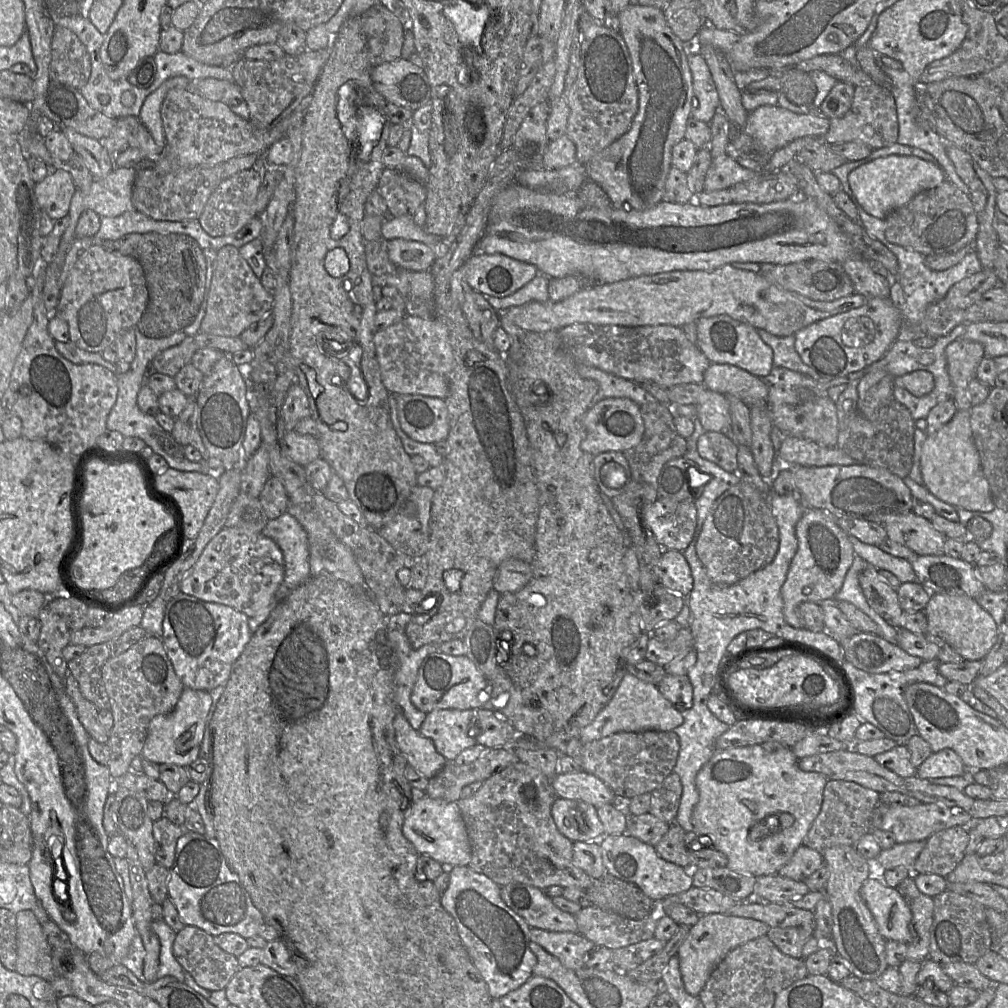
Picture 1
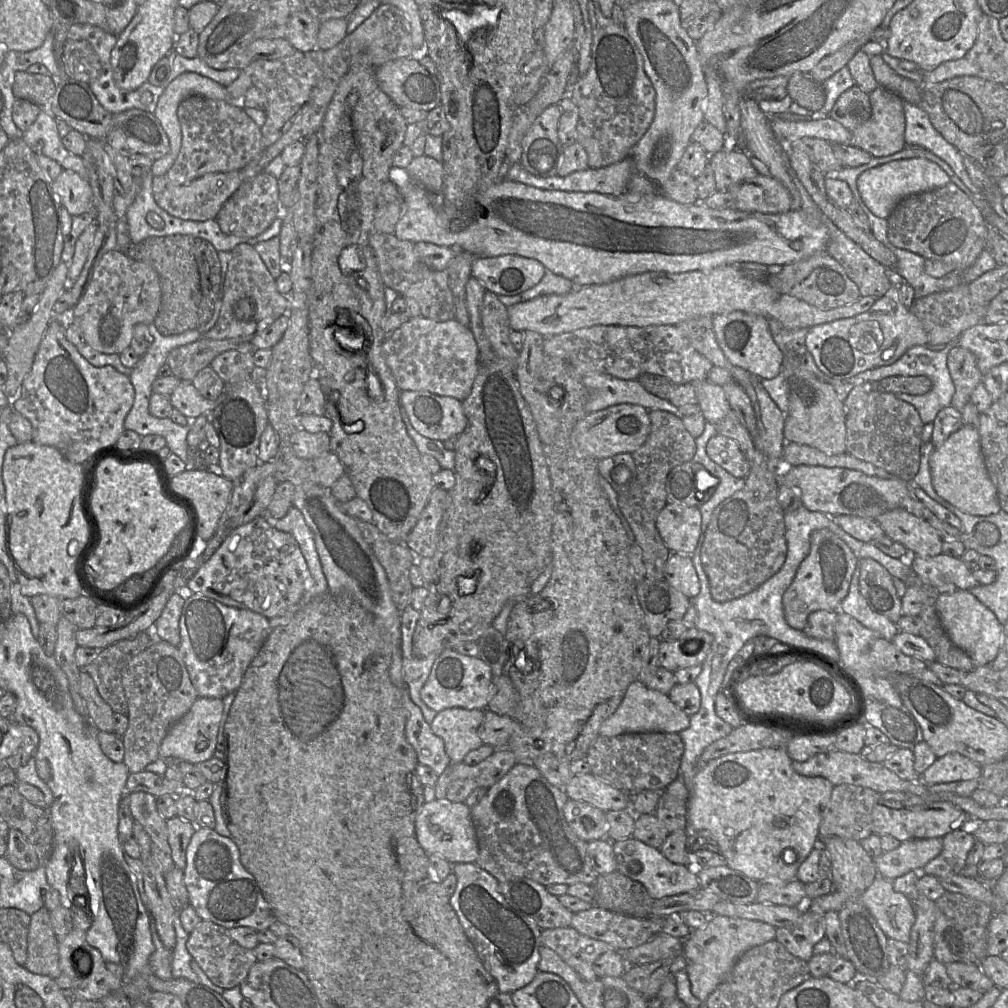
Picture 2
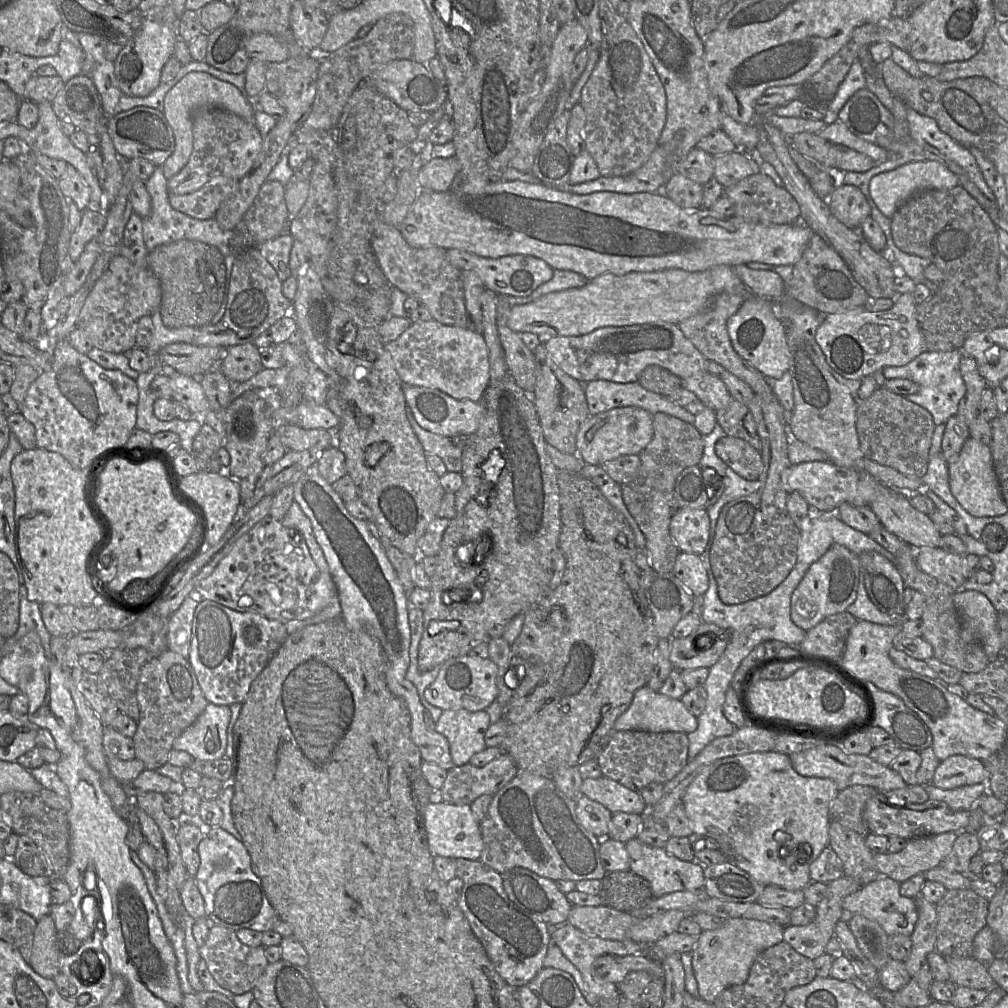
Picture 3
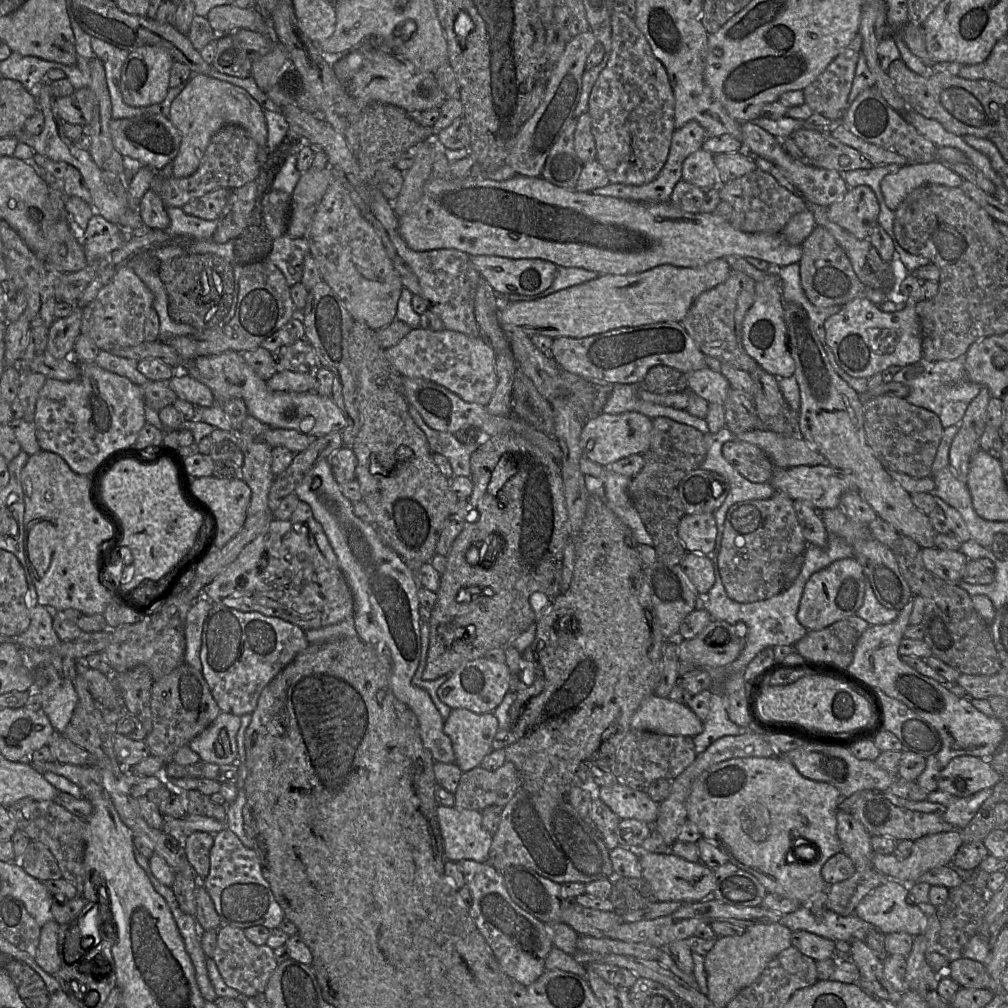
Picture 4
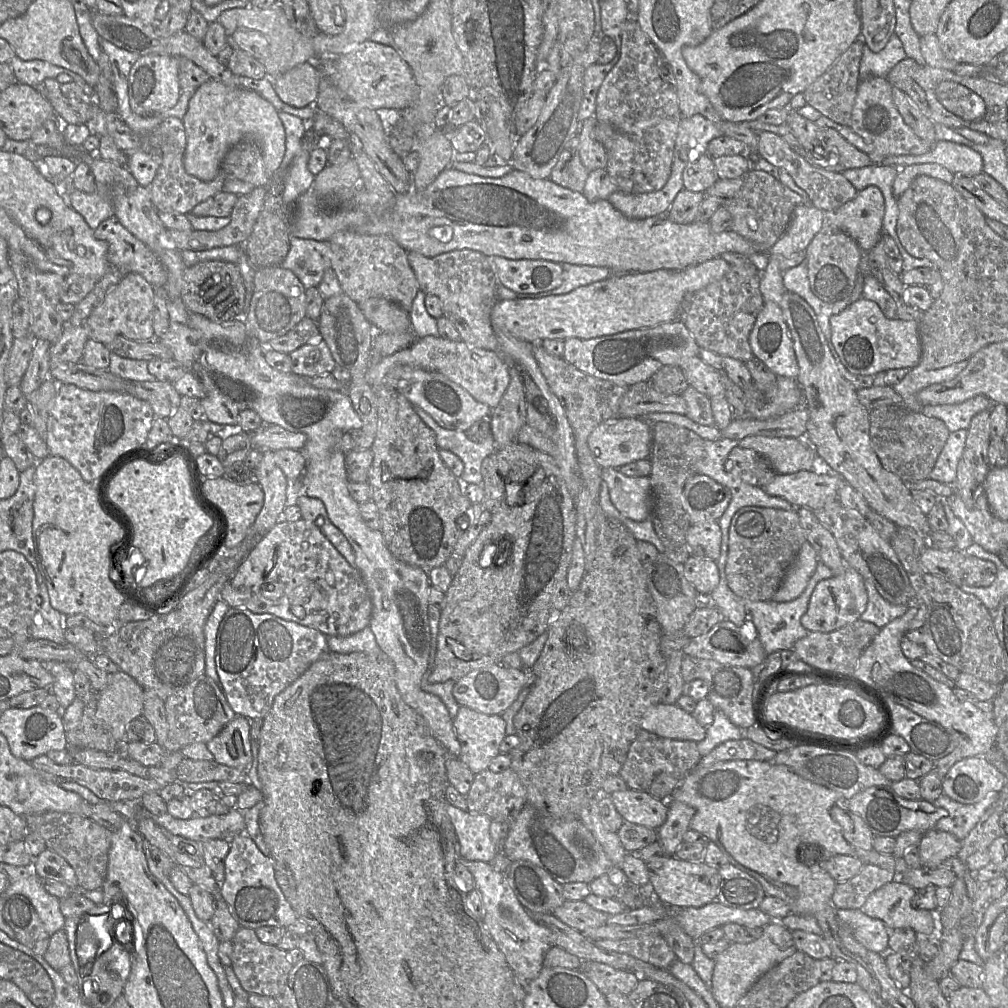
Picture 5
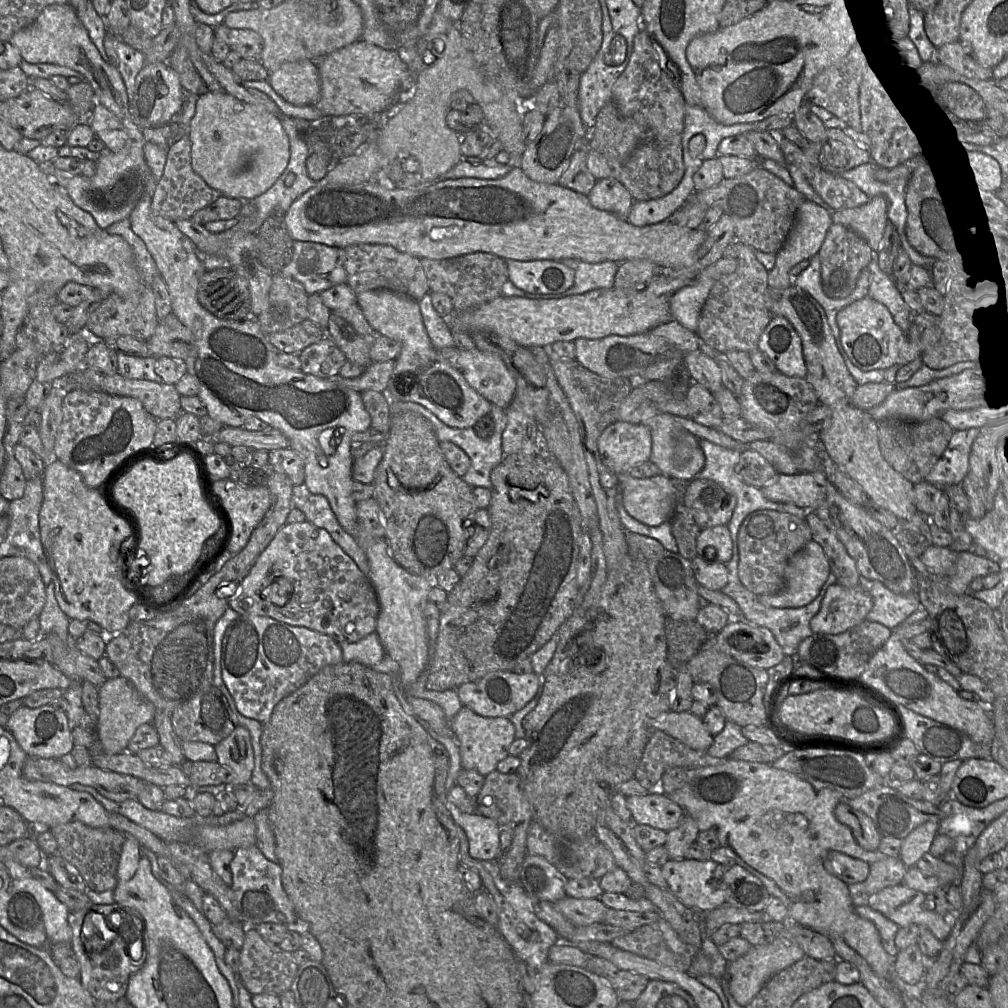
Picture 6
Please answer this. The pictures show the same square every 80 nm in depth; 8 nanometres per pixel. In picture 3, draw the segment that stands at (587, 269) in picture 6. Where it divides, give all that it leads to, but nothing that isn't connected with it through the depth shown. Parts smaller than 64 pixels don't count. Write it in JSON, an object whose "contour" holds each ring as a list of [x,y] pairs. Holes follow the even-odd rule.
{"contour":[[[554,270],[553,277],[548,282],[542,284],[526,297],[511,297],[509,295],[498,295],[499,299],[509,305],[523,305],[533,302],[549,293],[566,289],[579,288],[584,286],[589,280],[584,276],[565,270]]]}

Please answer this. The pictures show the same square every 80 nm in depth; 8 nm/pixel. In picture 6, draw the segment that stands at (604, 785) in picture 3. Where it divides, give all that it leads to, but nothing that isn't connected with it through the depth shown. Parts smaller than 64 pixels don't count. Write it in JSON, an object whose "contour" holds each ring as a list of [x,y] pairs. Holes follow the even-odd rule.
{"contour":[[[659,788],[644,796],[626,797],[626,805],[634,823],[666,832],[677,828],[686,815],[685,811]]]}

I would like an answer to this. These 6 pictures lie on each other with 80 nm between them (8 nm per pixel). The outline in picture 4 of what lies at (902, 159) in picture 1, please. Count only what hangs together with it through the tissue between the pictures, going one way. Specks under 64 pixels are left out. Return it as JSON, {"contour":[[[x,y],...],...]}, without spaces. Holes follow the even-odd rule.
{"contour":[[[939,161],[924,164],[908,164],[896,173],[886,175],[881,181],[881,190],[886,205],[895,211],[905,197],[925,184],[960,187],[962,177]]]}

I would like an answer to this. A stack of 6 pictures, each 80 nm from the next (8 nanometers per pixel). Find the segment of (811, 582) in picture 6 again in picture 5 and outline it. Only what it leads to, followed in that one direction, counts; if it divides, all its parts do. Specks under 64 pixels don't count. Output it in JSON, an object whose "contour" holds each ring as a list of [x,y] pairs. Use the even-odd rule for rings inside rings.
{"contour":[[[806,541],[788,568],[780,588],[771,600],[789,602],[799,597],[808,585],[818,563],[819,558],[815,549]]]}

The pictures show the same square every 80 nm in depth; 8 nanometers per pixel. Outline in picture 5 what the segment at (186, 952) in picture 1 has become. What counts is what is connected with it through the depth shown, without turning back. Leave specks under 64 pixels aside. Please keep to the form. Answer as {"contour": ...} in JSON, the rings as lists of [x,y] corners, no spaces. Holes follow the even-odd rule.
{"contour":[[[240,927],[231,943],[233,945],[231,968],[242,988],[249,994],[280,997],[293,967],[288,959],[287,951],[280,950],[275,945],[262,943],[251,928]]]}

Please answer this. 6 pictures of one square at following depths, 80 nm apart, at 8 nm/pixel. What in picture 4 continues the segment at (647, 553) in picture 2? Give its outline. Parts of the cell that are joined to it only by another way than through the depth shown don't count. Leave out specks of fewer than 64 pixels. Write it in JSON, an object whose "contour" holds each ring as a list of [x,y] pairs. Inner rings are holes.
{"contour":[[[667,417],[652,419],[651,443],[643,454],[642,470],[631,478],[628,494],[643,524],[652,537],[658,560],[680,565],[687,550],[678,536],[678,526],[686,514],[679,496],[679,484],[689,472],[698,469],[706,458],[704,435],[696,428]]]}

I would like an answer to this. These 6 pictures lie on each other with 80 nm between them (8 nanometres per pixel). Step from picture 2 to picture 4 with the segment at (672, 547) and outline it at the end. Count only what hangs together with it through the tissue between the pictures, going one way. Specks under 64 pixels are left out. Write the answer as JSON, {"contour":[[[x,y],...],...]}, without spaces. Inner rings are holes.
{"contour":[[[685,514],[678,526],[678,536],[687,552],[708,556],[715,549],[717,537],[713,514]]]}

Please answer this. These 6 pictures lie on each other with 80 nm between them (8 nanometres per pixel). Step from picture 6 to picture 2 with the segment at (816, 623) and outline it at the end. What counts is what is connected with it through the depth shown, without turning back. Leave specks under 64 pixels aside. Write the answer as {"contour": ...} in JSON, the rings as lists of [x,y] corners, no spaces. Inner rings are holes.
{"contour":[[[828,529],[812,533],[810,549],[800,564],[797,573],[783,594],[784,616],[788,625],[804,630],[808,616],[818,610],[837,610],[847,596],[852,576],[859,565],[859,559],[851,548]]]}

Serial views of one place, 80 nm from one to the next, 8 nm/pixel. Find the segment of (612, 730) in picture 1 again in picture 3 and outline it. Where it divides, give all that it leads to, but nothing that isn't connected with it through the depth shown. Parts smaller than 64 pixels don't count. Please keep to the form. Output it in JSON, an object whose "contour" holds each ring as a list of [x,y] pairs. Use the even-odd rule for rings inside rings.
{"contour":[[[644,686],[638,689],[630,707],[614,724],[615,731],[682,732],[697,729],[698,721],[679,699]]]}

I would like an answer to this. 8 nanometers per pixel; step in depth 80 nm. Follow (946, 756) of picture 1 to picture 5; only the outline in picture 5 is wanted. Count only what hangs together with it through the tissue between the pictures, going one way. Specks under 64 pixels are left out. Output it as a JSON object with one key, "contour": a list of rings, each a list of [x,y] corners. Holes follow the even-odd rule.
{"contour":[[[985,756],[956,762],[942,779],[943,793],[962,804],[975,804],[991,793],[999,793],[1006,778]]]}

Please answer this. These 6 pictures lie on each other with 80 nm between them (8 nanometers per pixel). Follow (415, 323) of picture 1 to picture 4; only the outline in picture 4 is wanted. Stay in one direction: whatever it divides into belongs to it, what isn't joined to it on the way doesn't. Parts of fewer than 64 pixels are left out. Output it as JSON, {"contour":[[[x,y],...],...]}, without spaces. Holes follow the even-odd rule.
{"contour":[[[413,328],[396,345],[385,350],[386,357],[400,375],[441,385],[469,403],[487,406],[497,387],[495,351],[482,337],[443,329]]]}

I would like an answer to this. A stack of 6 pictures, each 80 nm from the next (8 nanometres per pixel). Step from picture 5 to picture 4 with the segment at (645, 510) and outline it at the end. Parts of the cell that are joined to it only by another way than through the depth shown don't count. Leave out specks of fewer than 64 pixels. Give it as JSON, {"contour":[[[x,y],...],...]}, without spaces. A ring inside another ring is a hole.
{"contour":[[[585,457],[580,460],[580,470],[584,475],[597,477],[603,482],[606,502],[618,506],[631,504],[628,494],[631,478],[617,474],[608,467],[593,463]]]}

